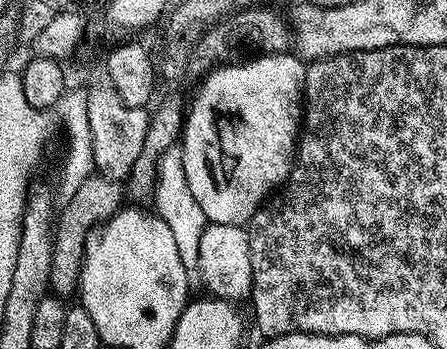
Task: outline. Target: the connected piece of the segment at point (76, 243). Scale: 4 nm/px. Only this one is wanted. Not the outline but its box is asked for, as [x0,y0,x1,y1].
[50,173,124,297]

